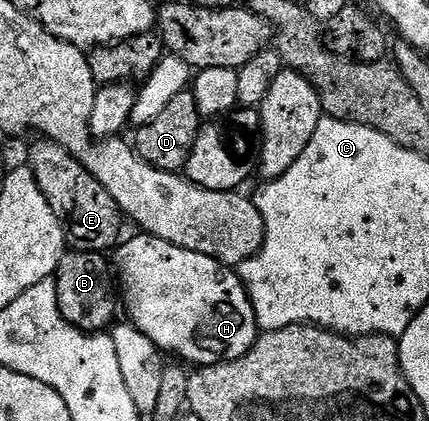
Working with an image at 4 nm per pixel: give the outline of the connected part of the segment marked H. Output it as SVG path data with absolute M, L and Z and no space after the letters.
M144 232L123 240L113 257L119 288L124 288L129 322L154 341L161 352L209 367L244 356L256 343L260 330L252 299L235 268Z

